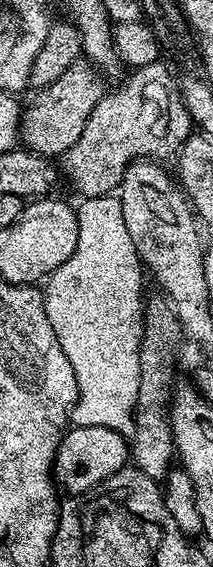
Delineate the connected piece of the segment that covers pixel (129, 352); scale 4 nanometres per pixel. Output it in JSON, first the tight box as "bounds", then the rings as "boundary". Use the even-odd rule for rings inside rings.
{"bounds":[43,194,145,438],"boundary":[[[117,194],[107,196],[86,196],[76,205],[77,221],[79,222],[79,242],[75,242],[75,254],[71,254],[71,258],[67,258],[67,262],[63,262],[63,266],[59,266],[54,272],[44,281],[43,295],[45,297],[45,313],[51,322],[51,330],[55,330],[55,338],[59,338],[59,346],[63,346],[63,354],[67,354],[67,362],[71,362],[71,370],[75,370],[75,382],[77,383],[77,401],[73,404],[71,420],[78,428],[83,426],[103,426],[107,430],[115,430],[120,432],[122,436],[129,438],[133,433],[133,421],[136,414],[136,399],[139,398],[139,378],[140,378],[140,346],[141,339],[144,336],[144,316],[145,310],[143,307],[143,297],[141,298],[141,272],[143,276],[143,265],[139,254],[135,250],[135,242],[131,242],[131,233],[127,230],[127,222],[123,222],[123,206],[121,205],[121,197]]]}

